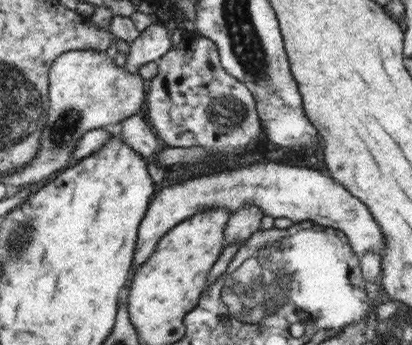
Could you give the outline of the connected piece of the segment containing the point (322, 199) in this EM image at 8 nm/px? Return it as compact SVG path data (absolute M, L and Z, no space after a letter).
M273 162L251 163L248 166L236 168L232 170L221 170L208 176L187 179L180 183L162 187L156 193L156 202L152 202L152 210L148 210L148 218L144 218L144 222L139 222L140 238L136 238L136 258L132 262L132 276L138 267L148 262L152 254L155 253L160 239L164 238L165 234L182 222L185 218L191 217L204 209L214 207L222 207L228 209L230 213L242 209L244 205L256 205L263 210L264 215L272 216L272 218L287 218L295 224L309 224L331 226L333 229L340 230L342 234L347 235L348 242L351 243L351 248L356 252L356 255L364 255L365 253L376 253L382 256L384 249L383 231L380 230L379 223L375 221L367 206L360 202L355 195L347 191L339 183L334 182L330 175L323 169L318 167L298 167L290 165L282 165Z

